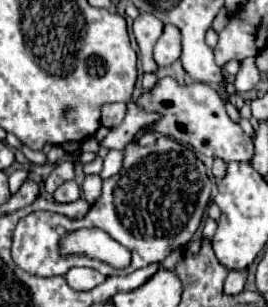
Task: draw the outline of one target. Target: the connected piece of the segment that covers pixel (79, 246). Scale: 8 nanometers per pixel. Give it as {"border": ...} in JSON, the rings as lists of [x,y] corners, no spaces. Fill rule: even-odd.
{"border":[[[82,228],[66,232],[60,240],[60,254],[88,256],[94,260],[102,260],[114,268],[126,268],[130,264],[130,250],[126,250],[100,228]]]}

